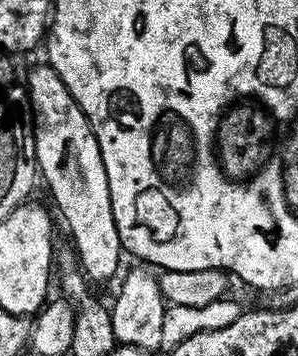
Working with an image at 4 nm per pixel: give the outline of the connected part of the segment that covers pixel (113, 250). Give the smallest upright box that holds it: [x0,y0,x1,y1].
[27,63,123,283]

